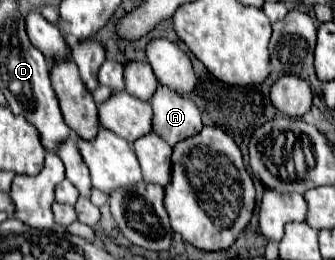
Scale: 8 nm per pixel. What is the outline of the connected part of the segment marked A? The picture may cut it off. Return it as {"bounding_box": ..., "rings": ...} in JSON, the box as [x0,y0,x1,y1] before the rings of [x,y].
{"bounding_box":[153,85,203,147],"rings":[[[159,85],[153,99],[153,131],[171,147],[203,129],[201,111],[185,95],[177,95],[165,85]]]}

